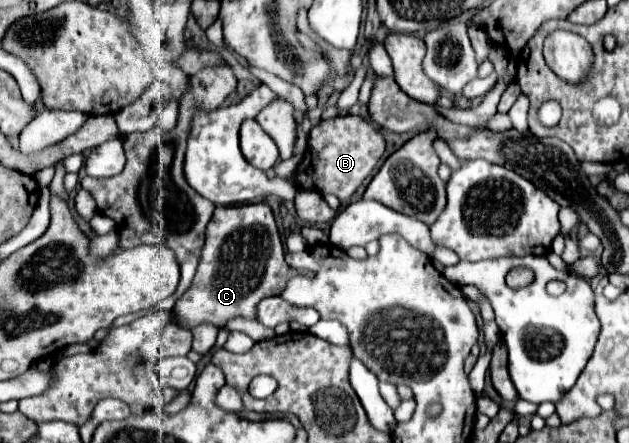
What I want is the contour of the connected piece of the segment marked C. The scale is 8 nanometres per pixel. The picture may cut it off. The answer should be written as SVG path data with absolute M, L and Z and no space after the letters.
M265 201L235 205L235 207L217 207L213 213L213 219L207 225L207 237L205 237L205 245L201 251L201 261L199 261L199 269L195 273L193 285L177 301L173 311L177 313L179 309L179 317L181 321L185 321L185 325L213 323L217 327L223 327L225 321L233 317L253 319L257 301L279 295L287 279L289 279L289 265L285 263L283 243L281 243L281 235L279 235L271 207Z

